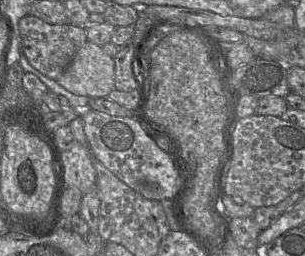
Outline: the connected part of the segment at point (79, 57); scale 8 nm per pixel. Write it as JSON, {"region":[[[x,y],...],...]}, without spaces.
{"region":[[[87,41],[56,81],[77,96],[106,98],[115,89],[114,76],[114,58]]]}

